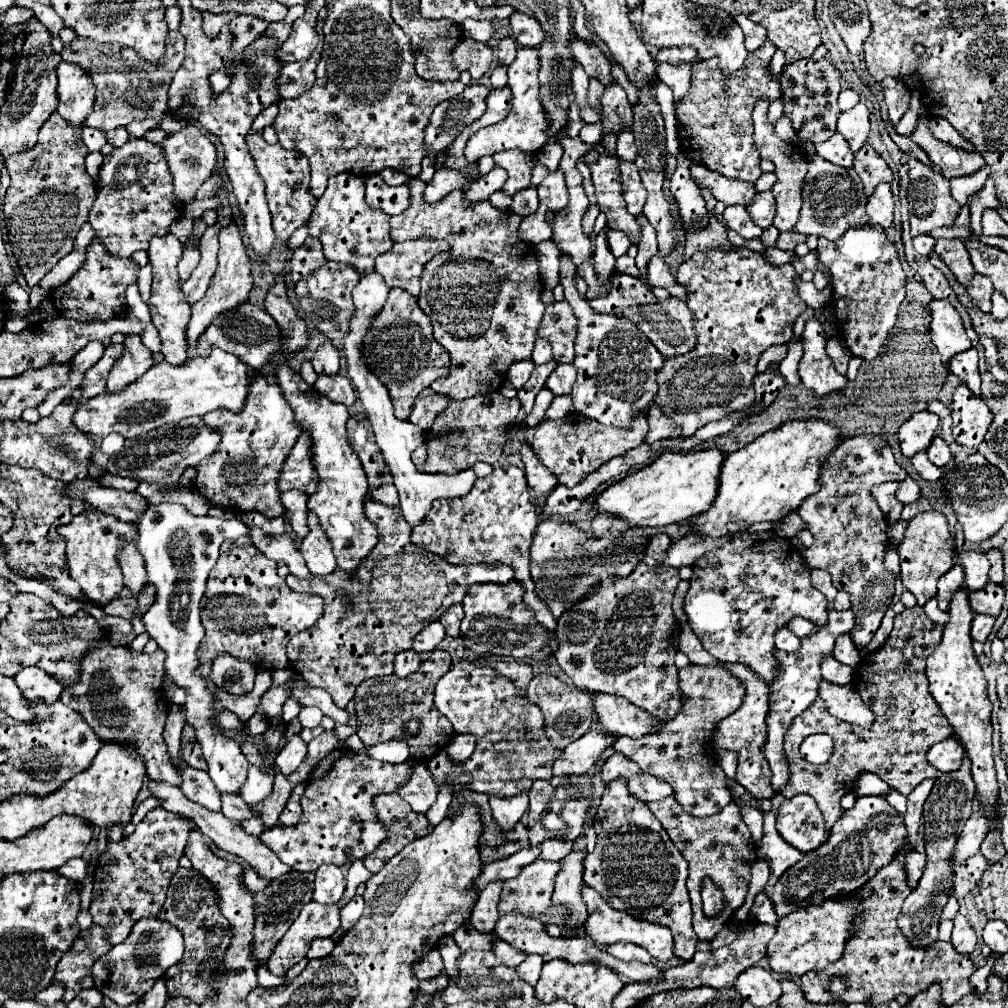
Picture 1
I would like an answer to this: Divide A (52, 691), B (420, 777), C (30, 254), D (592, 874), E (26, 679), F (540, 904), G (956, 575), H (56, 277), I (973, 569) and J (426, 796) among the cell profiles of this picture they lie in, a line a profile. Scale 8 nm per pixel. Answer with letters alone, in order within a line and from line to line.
A E
B J
C
D
F
G
H
I

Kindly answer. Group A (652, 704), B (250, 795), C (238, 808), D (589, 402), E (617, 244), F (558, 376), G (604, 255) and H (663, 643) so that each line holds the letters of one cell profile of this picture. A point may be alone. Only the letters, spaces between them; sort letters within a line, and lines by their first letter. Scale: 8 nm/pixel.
A H
B
C
D
E
F
G

